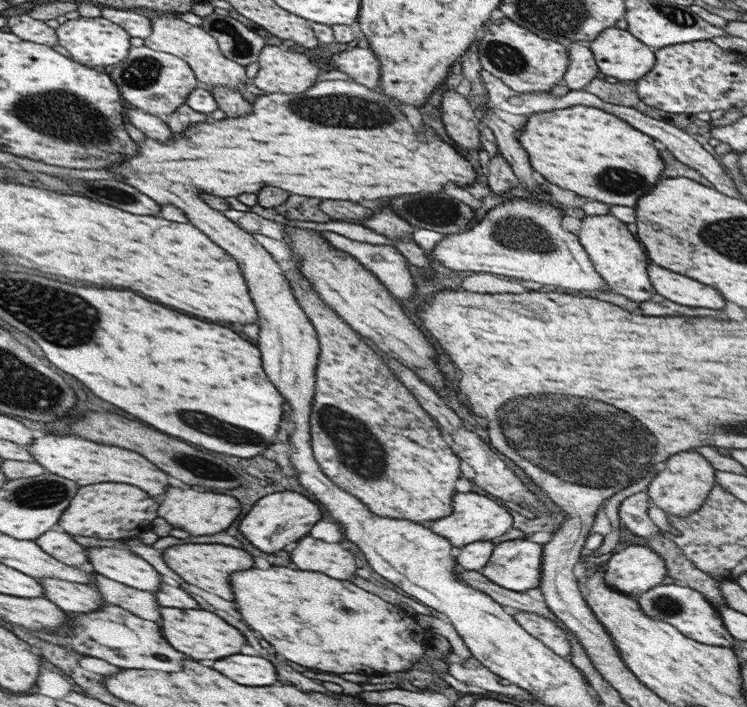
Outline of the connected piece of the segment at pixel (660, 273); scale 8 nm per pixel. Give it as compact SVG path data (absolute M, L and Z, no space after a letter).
M654 264L648 266L648 274L654 290L676 304L700 306L700 308L712 308L712 310L720 310L726 306L726 300L714 288L704 286L696 280L690 280L688 276L680 276L676 272L670 272Z

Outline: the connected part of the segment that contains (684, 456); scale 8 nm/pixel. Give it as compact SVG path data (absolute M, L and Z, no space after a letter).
M684 451L669 456L658 466L658 473L648 485L647 493L652 505L658 506L666 514L688 516L704 504L710 491L717 484L715 471L710 462L697 452Z

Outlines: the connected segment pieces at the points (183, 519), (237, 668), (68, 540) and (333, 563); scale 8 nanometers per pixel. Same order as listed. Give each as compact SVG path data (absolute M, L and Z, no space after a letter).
M166 488L162 496L162 518L168 520L172 526L189 532L191 539L197 536L213 535L226 530L232 520L240 514L240 502L232 496L214 494L214 492L196 492L196 490L182 490L182 488Z
M228 656L226 660L212 662L212 668L218 668L218 672L226 672L230 680L238 680L238 684L246 686L270 686L276 682L274 666L258 656Z
M50 529L44 535L40 535L36 544L41 545L44 552L49 553L56 560L62 561L74 567L87 566L89 556L87 556L87 547L78 544L73 539L73 535L62 530L56 531Z
M304 536L302 540L298 540L296 548L290 552L290 558L300 570L322 572L338 580L354 578L358 568L354 556L342 548L339 542L330 544L312 536Z

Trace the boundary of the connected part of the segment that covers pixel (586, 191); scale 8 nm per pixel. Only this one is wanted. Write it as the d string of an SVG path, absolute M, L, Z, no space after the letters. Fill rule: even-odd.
M586 106L530 116L520 144L528 152L534 170L548 182L604 204L634 208L636 200L652 190L665 168L650 136L608 112Z

